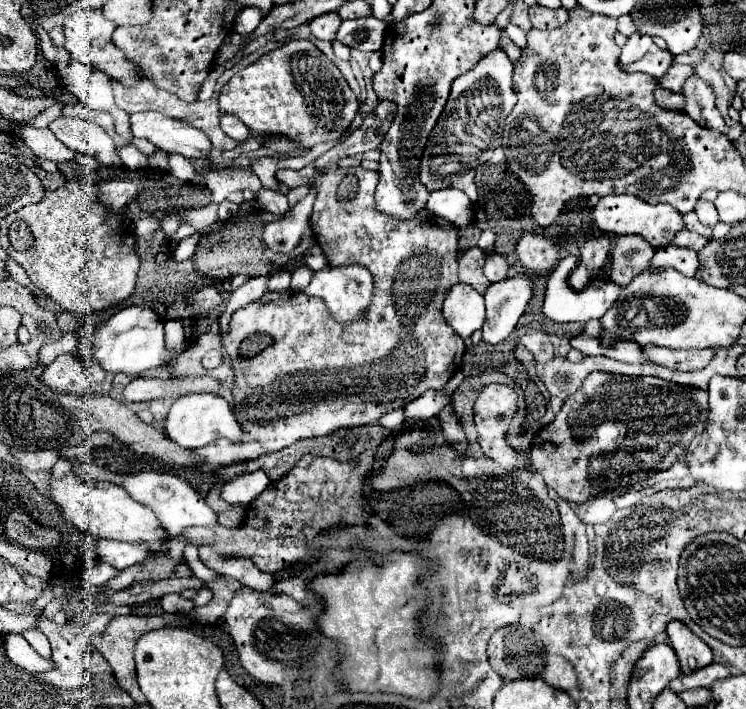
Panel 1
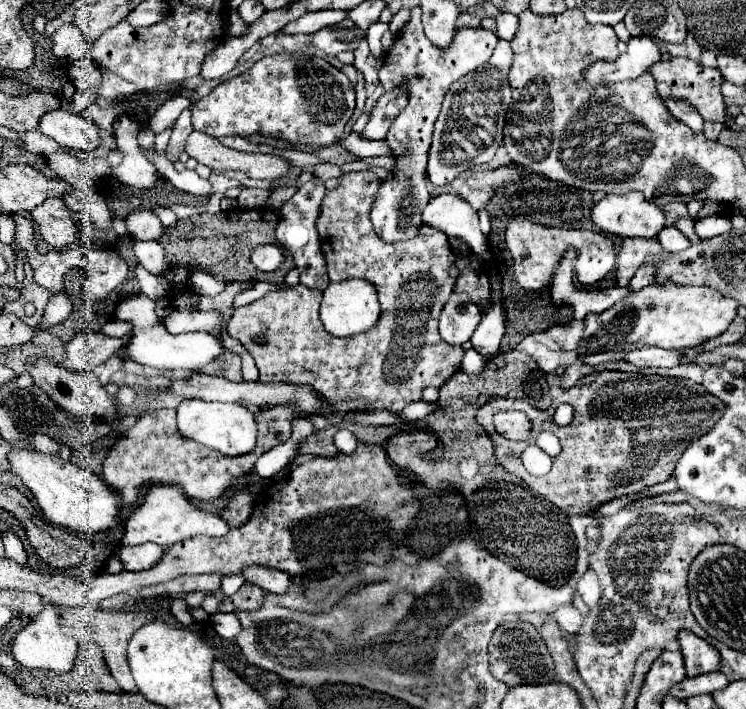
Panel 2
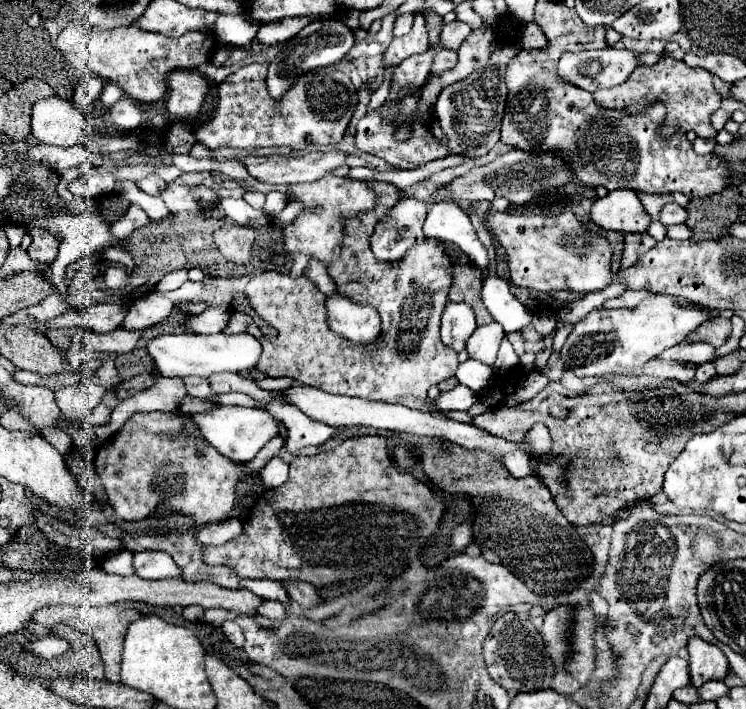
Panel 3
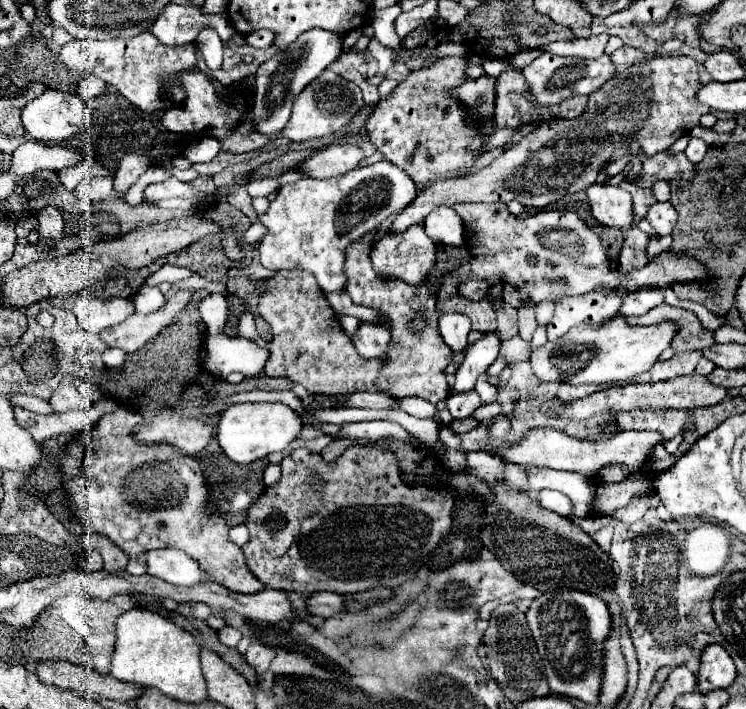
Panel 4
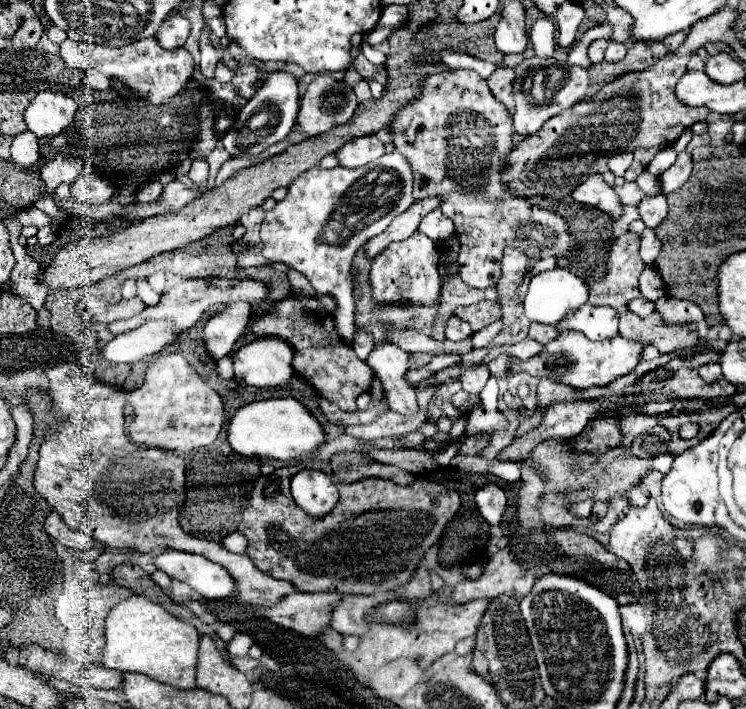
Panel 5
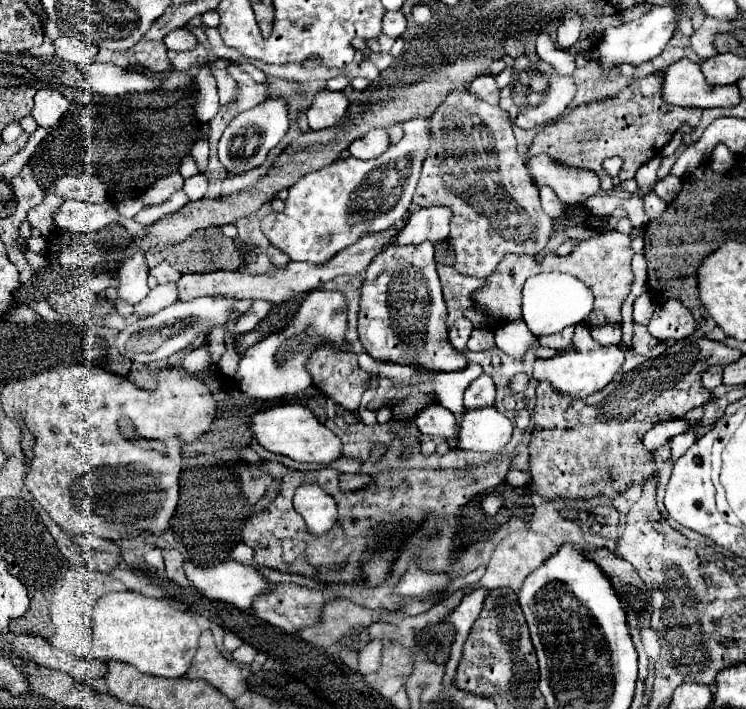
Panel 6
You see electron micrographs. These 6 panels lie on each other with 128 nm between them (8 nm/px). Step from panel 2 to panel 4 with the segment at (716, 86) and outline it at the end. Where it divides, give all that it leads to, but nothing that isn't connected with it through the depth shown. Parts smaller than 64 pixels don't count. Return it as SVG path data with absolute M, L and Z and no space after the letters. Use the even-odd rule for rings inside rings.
M654 56L642 66L630 66L628 86L614 86L616 78L612 78L608 86L604 86L600 92L594 92L590 96L590 106L584 116L570 120L570 124L568 120L544 122L538 128L532 128L518 144L508 148L502 156L498 156L480 172L470 174L470 176L446 178L446 180L430 184L394 220L394 224L390 226L390 232L404 232L412 224L424 222L424 218L436 206L454 206L458 202L518 200L524 206L544 208L566 194L574 194L592 186L600 172L600 166L608 160L610 148L616 148L618 140L628 142L626 140L628 136L632 138L638 136L638 144L644 148L646 154L668 150L682 134L698 126L700 116L710 110L708 106L702 106L696 102L696 92L702 88L698 65L697 61L688 56ZM654 88L660 88L662 100L654 100ZM654 110L664 110L664 112L652 114ZM646 116L650 118L648 122L646 122ZM618 134L620 136L624 134L626 138L618 138ZM568 166L572 168L572 172ZM574 168L580 180L572 180Z

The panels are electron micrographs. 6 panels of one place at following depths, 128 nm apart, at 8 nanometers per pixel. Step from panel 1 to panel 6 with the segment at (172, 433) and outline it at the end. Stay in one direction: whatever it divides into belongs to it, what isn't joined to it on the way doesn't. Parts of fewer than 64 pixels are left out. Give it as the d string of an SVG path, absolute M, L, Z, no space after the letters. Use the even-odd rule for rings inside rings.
M282 404L282 406L256 412L248 420L248 428L264 450L272 454L288 456L296 462L330 464L342 454L340 438L332 430L328 430L324 424L320 424L318 418L306 406L300 406L300 404Z

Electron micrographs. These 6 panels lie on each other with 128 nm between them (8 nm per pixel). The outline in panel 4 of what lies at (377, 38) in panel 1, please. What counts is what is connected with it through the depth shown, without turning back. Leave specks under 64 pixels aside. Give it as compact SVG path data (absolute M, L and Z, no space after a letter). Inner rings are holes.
M310 28L308 32L296 38L296 44L290 44L284 52L274 54L270 60L260 64L256 72L256 90L254 90L254 126L264 136L278 134L286 124L292 110L292 100L300 90L306 88L322 70L326 70L334 60L344 52L342 38L334 32L322 28Z

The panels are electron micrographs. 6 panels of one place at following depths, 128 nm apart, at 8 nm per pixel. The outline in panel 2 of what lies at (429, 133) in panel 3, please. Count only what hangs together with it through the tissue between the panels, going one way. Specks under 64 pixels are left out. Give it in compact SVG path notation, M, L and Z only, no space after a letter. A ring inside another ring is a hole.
M350 134L350 136L346 136L344 140L340 140L338 144L344 146L348 152L356 154L358 158L362 158L362 156L390 154L386 140L366 140L366 138L362 138L360 134Z

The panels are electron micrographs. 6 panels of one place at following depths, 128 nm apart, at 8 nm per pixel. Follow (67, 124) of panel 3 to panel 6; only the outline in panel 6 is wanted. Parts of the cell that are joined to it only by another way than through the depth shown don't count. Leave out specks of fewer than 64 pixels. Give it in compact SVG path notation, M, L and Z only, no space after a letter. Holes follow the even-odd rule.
M38 90L34 96L34 108L30 116L42 128L54 128L68 110L68 100L56 90Z

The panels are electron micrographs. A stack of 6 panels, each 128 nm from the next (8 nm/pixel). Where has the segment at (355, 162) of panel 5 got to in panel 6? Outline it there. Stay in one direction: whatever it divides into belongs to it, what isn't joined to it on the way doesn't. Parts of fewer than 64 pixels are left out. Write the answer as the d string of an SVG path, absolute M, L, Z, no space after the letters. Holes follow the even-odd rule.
M378 128L378 130L370 130L366 136L356 138L350 144L350 156L358 158L358 160L372 160L376 156L380 156L384 150L388 148L388 134L386 130Z

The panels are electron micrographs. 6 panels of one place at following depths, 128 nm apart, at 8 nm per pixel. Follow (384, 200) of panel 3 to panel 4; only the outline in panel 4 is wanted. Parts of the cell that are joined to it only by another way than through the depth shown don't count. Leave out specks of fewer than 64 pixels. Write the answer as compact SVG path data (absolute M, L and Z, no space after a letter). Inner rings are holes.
M374 228L360 240L354 240L346 248L346 262L344 262L344 274L346 274L346 292L348 296L360 304L376 308L382 318L390 322L390 346L384 360L366 360L362 358L356 348L352 346L350 338L340 330L338 316L332 314L332 308L328 308L324 292L318 288L314 276L304 270L278 270L274 276L266 278L264 284L258 288L258 314L272 326L274 338L270 342L262 340L256 332L254 316L252 314L240 314L238 320L238 334L244 334L246 338L254 340L262 348L268 350L268 362L264 372L270 378L290 378L298 384L302 384L308 392L318 392L322 396L338 396L338 394L354 394L354 392L384 392L394 398L406 398L406 396L418 396L432 404L444 402L448 398L448 382L444 376L444 370L448 364L452 364L452 350L444 344L440 332L438 332L438 284L432 280L426 280L424 284L404 284L400 280L384 280L372 270L370 249L374 235L378 228Z

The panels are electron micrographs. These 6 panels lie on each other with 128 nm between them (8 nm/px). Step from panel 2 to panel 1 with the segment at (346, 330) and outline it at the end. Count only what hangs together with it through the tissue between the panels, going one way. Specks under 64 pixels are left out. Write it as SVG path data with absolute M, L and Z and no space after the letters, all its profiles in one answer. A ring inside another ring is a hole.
M348 264L348 266L326 266L326 268L314 272L312 282L304 290L304 293L324 298L332 316L336 320L340 320L342 324L348 324L348 322L354 322L360 318L360 314L368 306L368 300L372 296L372 288L374 288L374 282L372 282L370 270L364 266L358 266L358 264Z

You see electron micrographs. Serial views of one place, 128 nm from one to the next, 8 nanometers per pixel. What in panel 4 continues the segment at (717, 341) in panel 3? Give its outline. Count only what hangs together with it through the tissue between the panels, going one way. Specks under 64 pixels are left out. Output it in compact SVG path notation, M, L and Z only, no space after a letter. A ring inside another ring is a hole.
M662 303L653 311L649 311L646 316L642 316L640 324L650 324L650 322L656 322L662 318L680 320L680 332L678 332L676 340L672 342L672 348L676 348L678 352L702 350L702 348L708 348L714 344L714 334L702 326L702 322L698 320L698 316L694 312L684 310L684 308L674 308L667 303Z

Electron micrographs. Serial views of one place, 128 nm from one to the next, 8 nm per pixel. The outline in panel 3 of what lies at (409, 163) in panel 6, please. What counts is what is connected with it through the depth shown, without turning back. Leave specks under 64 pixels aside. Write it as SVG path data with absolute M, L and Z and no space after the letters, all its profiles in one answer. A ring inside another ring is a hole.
M326 174L320 180L314 180L308 184L290 186L288 196L302 200L306 206L320 204L320 210L302 212L290 226L284 226L284 246L292 258L290 276L293 278L299 278L303 274L310 258L316 258L324 264L332 264L332 260L338 260L340 240L344 236L342 234L344 218L352 218L358 212L368 212L376 208L376 194L370 192L364 182L348 180L348 178L334 178L332 174ZM220 198L220 200L218 200L218 206L224 210L224 214L226 214L228 218L232 218L232 220L238 222L238 224L246 224L246 222L252 220L252 218L262 218L262 216L266 216L264 210L254 210L254 208L248 206L242 198L240 198L240 200Z

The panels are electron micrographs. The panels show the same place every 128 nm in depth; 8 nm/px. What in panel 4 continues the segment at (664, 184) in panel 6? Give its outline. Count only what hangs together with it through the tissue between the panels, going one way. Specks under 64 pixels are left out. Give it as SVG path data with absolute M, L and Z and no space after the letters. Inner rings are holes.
M692 138L690 144L688 144L688 148L686 148L686 156L688 156L688 160L692 160L694 164L698 164L698 162L704 158L706 150L708 150L708 144L706 144L704 140Z

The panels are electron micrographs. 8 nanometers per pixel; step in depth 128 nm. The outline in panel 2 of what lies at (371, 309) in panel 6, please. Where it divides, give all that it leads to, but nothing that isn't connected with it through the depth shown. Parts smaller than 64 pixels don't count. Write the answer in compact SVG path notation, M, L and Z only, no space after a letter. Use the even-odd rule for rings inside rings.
M418 6L412 8L412 18L408 26L402 28L400 34L396 34L394 44L386 52L384 64L380 68L380 84L386 92L398 86L404 86L408 92L408 106L392 122L386 136L390 152L396 158L396 170L382 180L382 186L372 204L372 224L376 228L376 234L386 242L398 242L402 238L416 236L422 224L422 210L430 200L426 180L424 180L426 160L428 160L434 122L440 114L442 100L448 92L448 86L454 80L466 76L468 72L484 66L498 44L498 36L490 30L460 26L456 28L448 48L436 48L424 36L420 16L422 10Z

